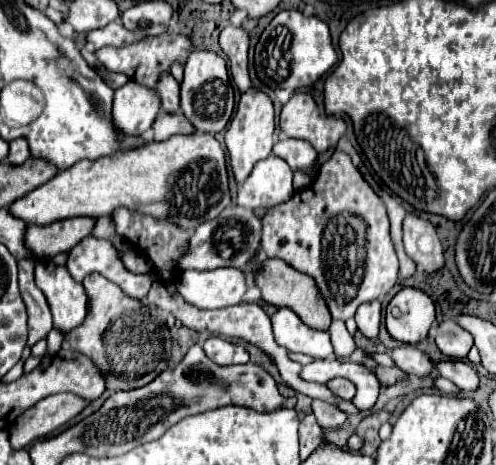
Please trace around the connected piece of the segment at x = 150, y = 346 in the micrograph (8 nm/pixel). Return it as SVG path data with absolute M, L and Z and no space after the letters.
M92 273L84 279L84 289L88 295L88 315L84 319L84 325L80 325L80 329L74 329L72 333L68 333L68 337L64 337L62 349L66 351L78 351L82 355L86 355L88 359L94 361L94 365L102 371L104 379L106 379L106 387L110 391L130 391L136 387L144 387L150 381L154 381L170 363L172 355L166 355L168 347L172 349L172 339L166 339L166 323L160 323L156 319L156 309L152 309L152 305L146 305L138 299L128 297L116 283L108 281L106 277L102 277L100 273Z

